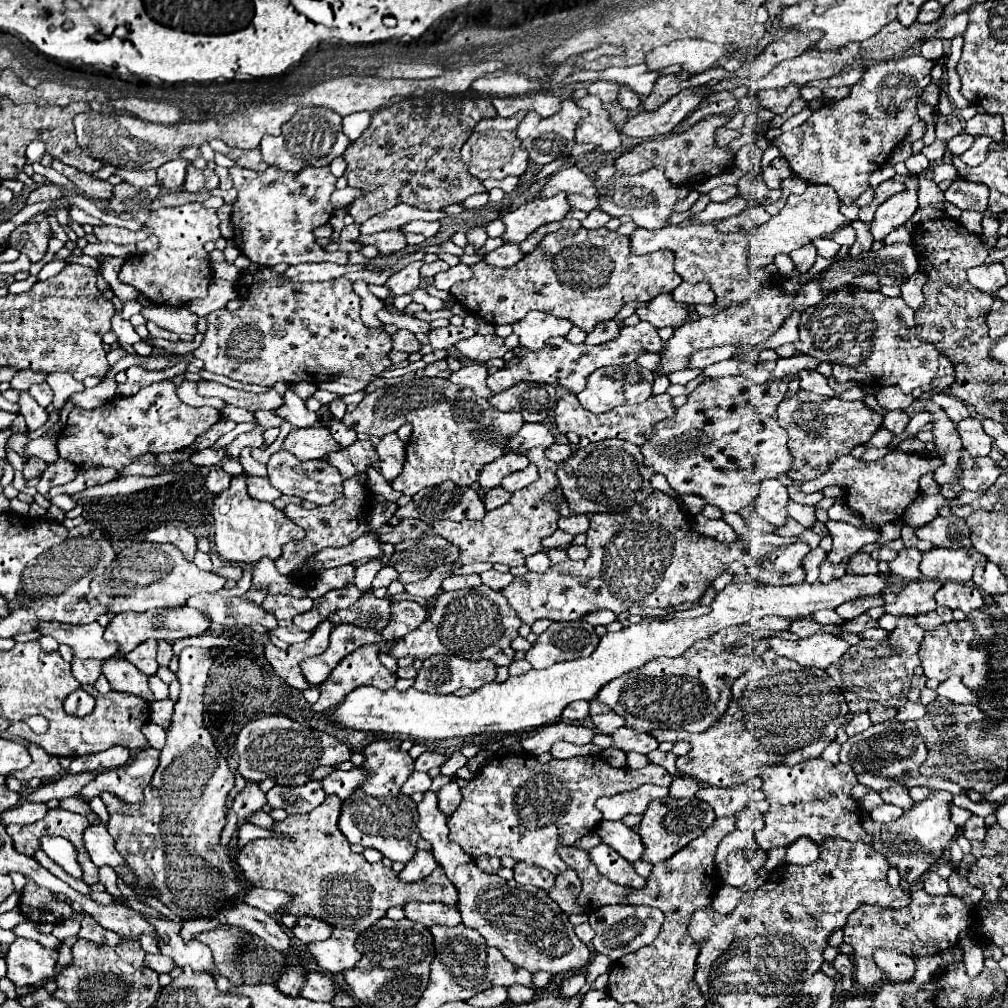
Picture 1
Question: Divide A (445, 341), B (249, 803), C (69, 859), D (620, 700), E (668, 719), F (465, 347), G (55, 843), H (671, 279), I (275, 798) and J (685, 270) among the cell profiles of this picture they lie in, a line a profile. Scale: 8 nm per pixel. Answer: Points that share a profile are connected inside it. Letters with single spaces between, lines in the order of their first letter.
A
B
C G
D E
F
H
I
J

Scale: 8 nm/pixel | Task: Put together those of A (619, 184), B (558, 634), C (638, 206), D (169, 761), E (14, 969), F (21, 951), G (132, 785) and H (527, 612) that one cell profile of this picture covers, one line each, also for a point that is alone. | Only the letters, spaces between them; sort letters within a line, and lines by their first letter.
A C
B
D
E F
G
H

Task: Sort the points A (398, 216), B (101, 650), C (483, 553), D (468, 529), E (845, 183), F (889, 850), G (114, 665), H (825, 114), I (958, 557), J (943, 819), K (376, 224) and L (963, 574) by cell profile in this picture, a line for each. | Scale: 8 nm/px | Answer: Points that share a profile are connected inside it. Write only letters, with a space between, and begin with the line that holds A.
A K
B
C D
E H
F J
G
I L

